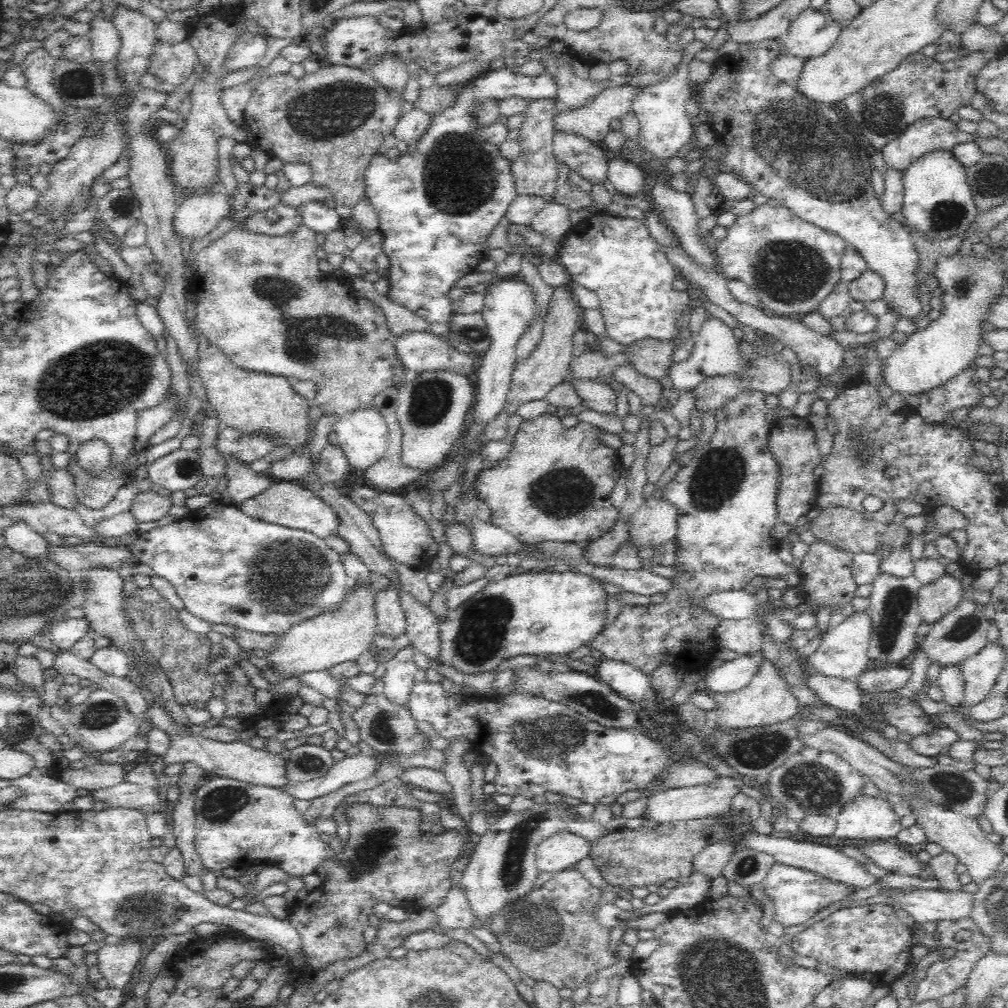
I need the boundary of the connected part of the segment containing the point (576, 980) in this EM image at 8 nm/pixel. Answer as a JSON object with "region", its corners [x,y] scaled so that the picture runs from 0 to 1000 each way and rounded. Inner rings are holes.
{"region":[[[571,859],[560,861],[550,865],[548,871],[536,882],[518,889],[514,895],[506,895],[504,899],[500,899],[496,907],[492,907],[481,921],[492,929],[494,943],[505,950],[518,966],[532,972],[546,973],[554,982],[569,982],[582,971],[585,963],[593,961],[594,964],[597,959],[602,959],[615,950],[605,945],[605,923],[597,921],[592,914],[591,899],[596,887],[596,883],[589,881]]]}

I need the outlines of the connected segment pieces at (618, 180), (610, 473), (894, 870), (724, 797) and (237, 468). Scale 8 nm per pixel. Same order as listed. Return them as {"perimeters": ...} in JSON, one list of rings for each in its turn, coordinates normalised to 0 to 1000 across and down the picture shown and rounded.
{"perimeters":[[[[604,153],[602,178],[605,179],[611,190],[620,194],[630,194],[640,183],[637,168],[615,154]]],[[[540,409],[519,418],[508,435],[509,440],[502,454],[491,464],[478,465],[472,472],[472,487],[486,503],[488,519],[496,521],[514,539],[522,542],[544,537],[583,540],[601,531],[614,514],[614,504],[607,501],[605,490],[620,466],[614,459],[613,446],[597,438],[598,429],[581,419],[562,425],[550,409]]],[[[855,832],[853,845],[863,851],[869,860],[881,866],[897,869],[911,869],[913,855],[903,846],[898,845],[885,832]]],[[[728,768],[728,770],[713,770],[702,778],[659,783],[659,786],[653,786],[653,788],[645,790],[640,809],[643,809],[643,812],[646,812],[652,817],[657,817],[657,815],[688,813],[723,808],[726,794],[728,790],[736,787],[736,782],[746,782],[746,780],[742,780],[734,768]]],[[[229,452],[224,453],[224,468],[226,492],[232,501],[238,501],[244,496],[268,484],[270,476],[265,470],[254,469],[244,459],[240,459]]]]}

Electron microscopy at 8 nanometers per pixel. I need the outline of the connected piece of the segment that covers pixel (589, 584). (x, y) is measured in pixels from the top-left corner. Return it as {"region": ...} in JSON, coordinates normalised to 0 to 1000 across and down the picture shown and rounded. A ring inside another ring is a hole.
{"region":[[[543,563],[538,567],[493,572],[437,615],[437,657],[460,669],[472,670],[486,667],[500,655],[514,650],[538,648],[555,653],[582,641],[600,624],[602,590],[599,577],[593,572],[569,564]]]}

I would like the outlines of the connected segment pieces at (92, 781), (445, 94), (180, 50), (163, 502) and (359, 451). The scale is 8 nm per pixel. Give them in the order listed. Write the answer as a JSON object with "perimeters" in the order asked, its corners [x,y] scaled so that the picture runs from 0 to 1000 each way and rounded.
{"perimeters":[[[[87,756],[85,762],[65,762],[60,766],[60,775],[73,783],[83,782],[87,785],[95,785],[99,782],[115,780],[123,776],[125,768],[122,760],[106,758],[106,756]]],[[[421,67],[415,69],[416,98],[412,105],[417,106],[425,115],[429,115],[435,108],[446,105],[451,98],[451,89],[445,84],[435,85],[429,81],[429,73]]],[[[155,38],[150,46],[147,70],[174,86],[185,80],[194,64],[196,56],[186,40],[167,43],[163,39]]],[[[149,486],[137,489],[135,494],[133,494],[133,498],[131,498],[131,502],[127,505],[133,509],[135,519],[139,520],[154,516],[158,517],[159,514],[163,514],[169,508],[171,502],[173,502],[171,493],[160,492]]],[[[372,404],[339,413],[331,423],[334,441],[349,466],[363,466],[382,449],[386,438],[385,421]]]]}

